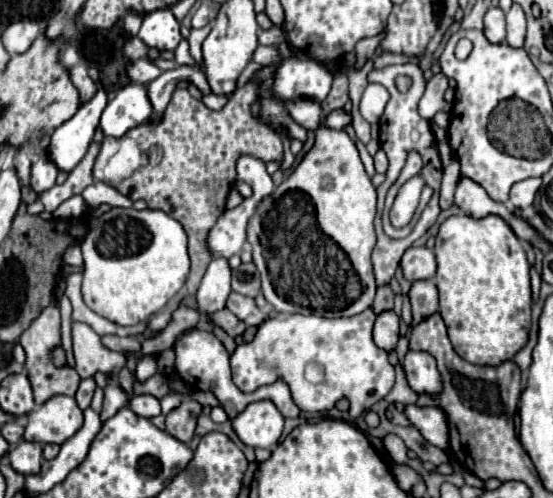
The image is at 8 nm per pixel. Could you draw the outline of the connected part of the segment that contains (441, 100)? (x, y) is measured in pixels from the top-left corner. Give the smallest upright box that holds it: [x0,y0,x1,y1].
[419,72,451,120]

